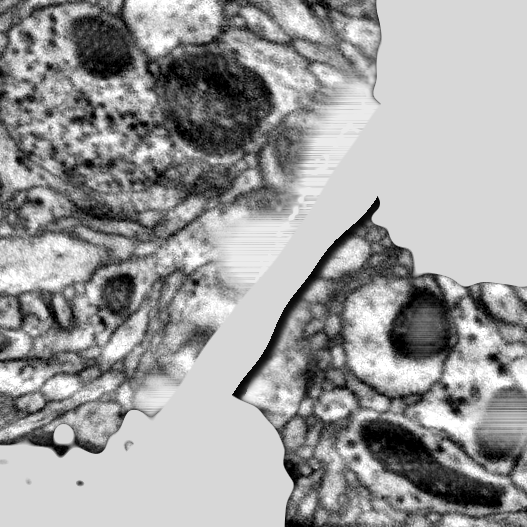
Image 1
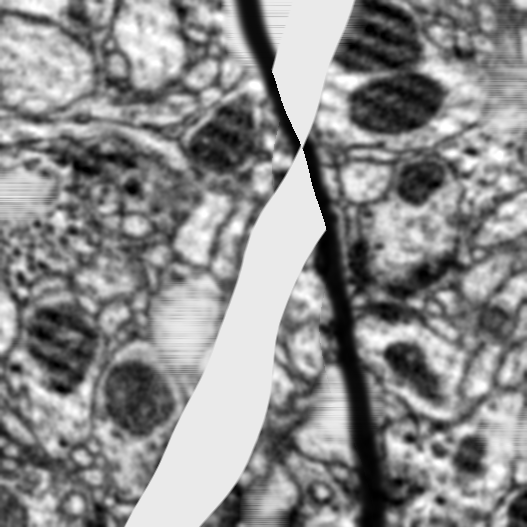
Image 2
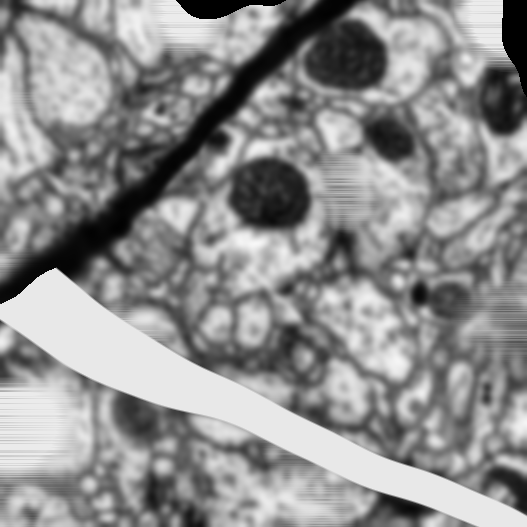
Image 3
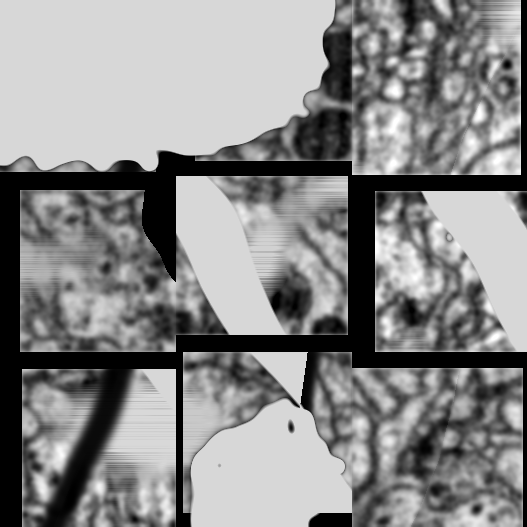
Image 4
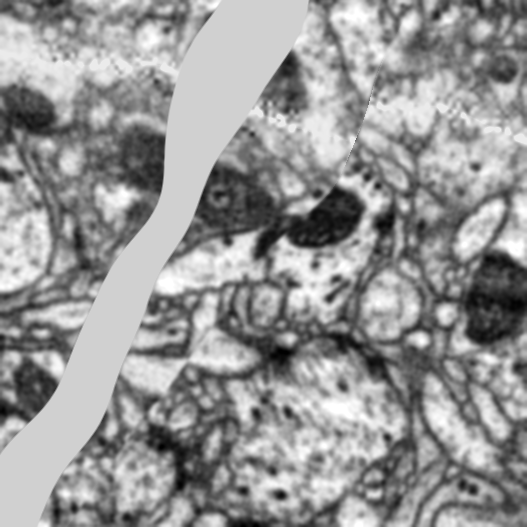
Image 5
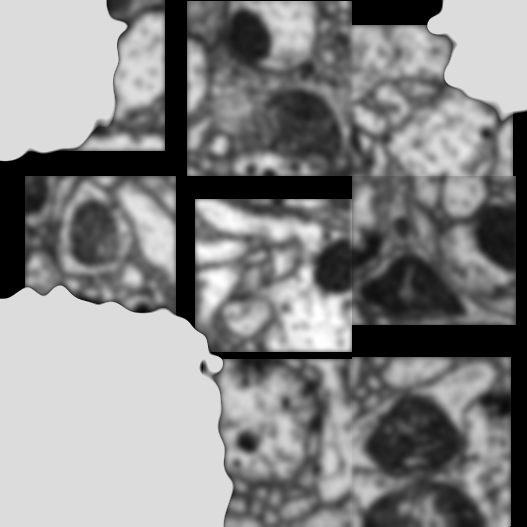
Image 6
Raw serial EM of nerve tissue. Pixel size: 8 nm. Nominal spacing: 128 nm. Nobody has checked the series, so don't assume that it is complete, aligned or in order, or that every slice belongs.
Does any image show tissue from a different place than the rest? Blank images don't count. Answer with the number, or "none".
none

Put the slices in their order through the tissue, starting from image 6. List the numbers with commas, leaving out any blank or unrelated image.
6, 5, 4, 3, 2, 1

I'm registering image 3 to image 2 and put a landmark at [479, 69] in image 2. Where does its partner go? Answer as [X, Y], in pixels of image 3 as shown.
[406, 21]

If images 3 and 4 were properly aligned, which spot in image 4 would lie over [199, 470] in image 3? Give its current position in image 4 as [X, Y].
[494, 118]

